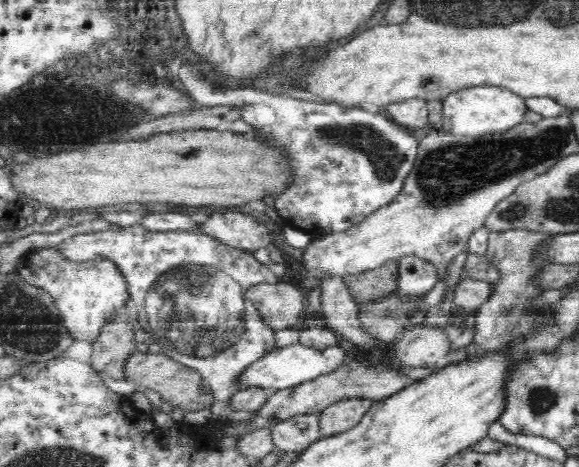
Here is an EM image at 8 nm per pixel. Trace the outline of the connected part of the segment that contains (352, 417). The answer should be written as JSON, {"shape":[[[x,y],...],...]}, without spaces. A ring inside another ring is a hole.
{"shape":[[[346,399],[327,406],[320,415],[321,434],[336,435],[352,428],[371,409],[374,399]]]}

